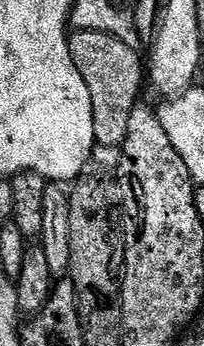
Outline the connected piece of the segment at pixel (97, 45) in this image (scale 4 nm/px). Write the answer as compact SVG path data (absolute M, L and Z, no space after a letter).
M84 30L75 33L70 40L70 50L74 53L76 68L80 68L80 76L84 76L84 84L88 84L88 92L92 96L92 108L94 109L94 141L99 147L116 146L121 147L126 139L126 133L130 127L130 114L138 105L140 98L134 94L134 90L143 93L144 62L140 58L134 62L130 58L130 51L135 47L129 46L123 39L115 35L102 33L94 30Z

